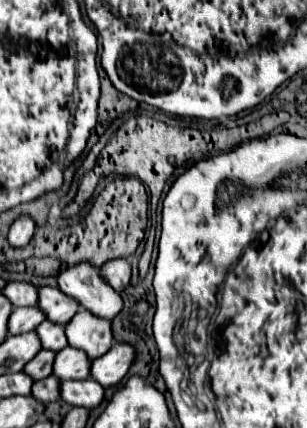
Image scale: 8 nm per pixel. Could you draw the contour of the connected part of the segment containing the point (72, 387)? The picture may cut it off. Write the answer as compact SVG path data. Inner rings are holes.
M92 377L82 379L82 381L62 381L60 395L72 407L92 409L92 407L100 405L100 401L104 397L104 387L96 381L92 381Z

